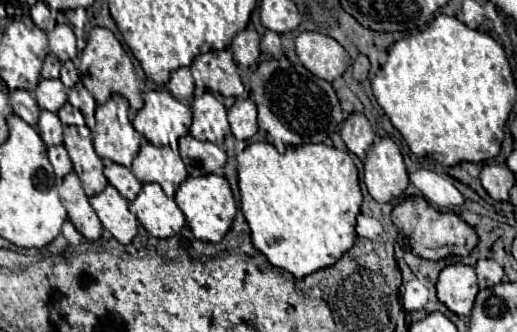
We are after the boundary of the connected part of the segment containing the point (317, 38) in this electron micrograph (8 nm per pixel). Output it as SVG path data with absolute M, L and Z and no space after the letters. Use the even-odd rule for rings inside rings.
M302 32L296 38L296 54L314 76L328 82L342 76L350 64L348 52L334 38L320 32Z

